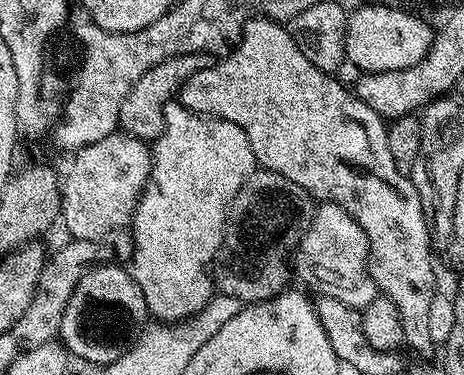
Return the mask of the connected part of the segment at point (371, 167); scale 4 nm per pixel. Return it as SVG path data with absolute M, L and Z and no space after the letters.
M253 16L248 19L248 23L244 26L244 31L240 34L239 42L227 54L217 57L212 65L202 68L197 74L190 76L190 80L186 80L186 84L182 84L178 101L187 110L192 110L195 114L203 114L210 118L221 118L230 124L238 124L238 128L242 128L242 132L246 132L246 140L250 140L250 148L256 157L257 167L274 172L278 176L286 176L286 180L294 180L294 184L298 184L298 188L306 191L317 203L333 202L342 208L346 208L346 212L350 212L350 216L354 216L354 220L358 220L362 232L366 232L368 270L372 273L372 279L377 291L390 300L394 300L394 304L398 307L398 316L402 320L404 346L407 349L412 349L414 353L420 354L424 358L435 359L437 357L438 348L431 339L428 318L430 316L430 303L438 292L438 286L436 286L436 266L432 263L434 251L430 244L428 229L426 228L426 216L422 212L422 200L414 188L411 177L403 174L394 164L394 156L390 156L390 140L388 139L388 128L385 119L381 118L378 112L374 112L374 108L367 106L349 87L347 90L336 79L336 76L333 76L329 71L314 68L314 64L310 64L310 60L306 60L306 56L302 56L298 44L294 44L292 31L285 23L259 16Z

